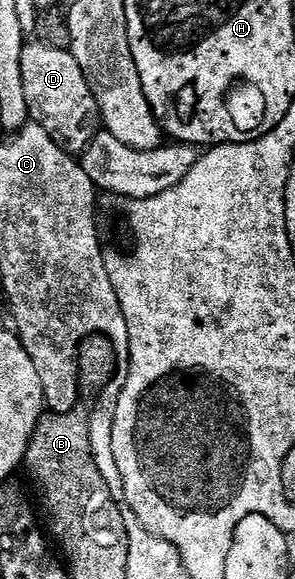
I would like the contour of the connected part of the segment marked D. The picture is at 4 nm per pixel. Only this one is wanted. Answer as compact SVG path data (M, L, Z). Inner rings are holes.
M39 42L25 43L22 50L22 86L26 90L31 119L41 124L67 151L80 154L101 131L100 106L82 66L71 51L58 50Z

